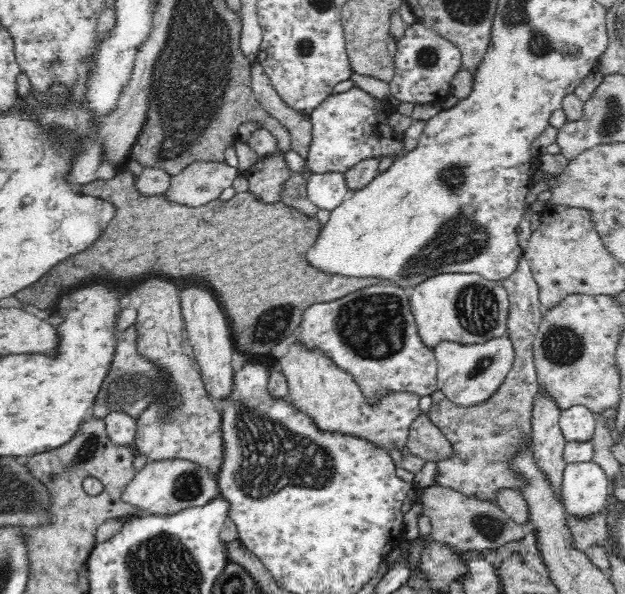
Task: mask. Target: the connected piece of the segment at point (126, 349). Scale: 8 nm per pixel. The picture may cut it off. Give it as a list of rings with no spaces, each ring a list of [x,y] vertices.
[[[132,323],[126,330],[119,331],[116,353],[112,366],[108,372],[103,386],[100,388],[96,402],[90,410],[90,416],[100,417],[103,419],[108,412],[126,411],[132,417],[138,418],[152,402],[156,402],[162,394],[168,392],[172,384],[172,375],[164,371],[158,363],[152,363],[146,355],[139,351],[138,325]]]

